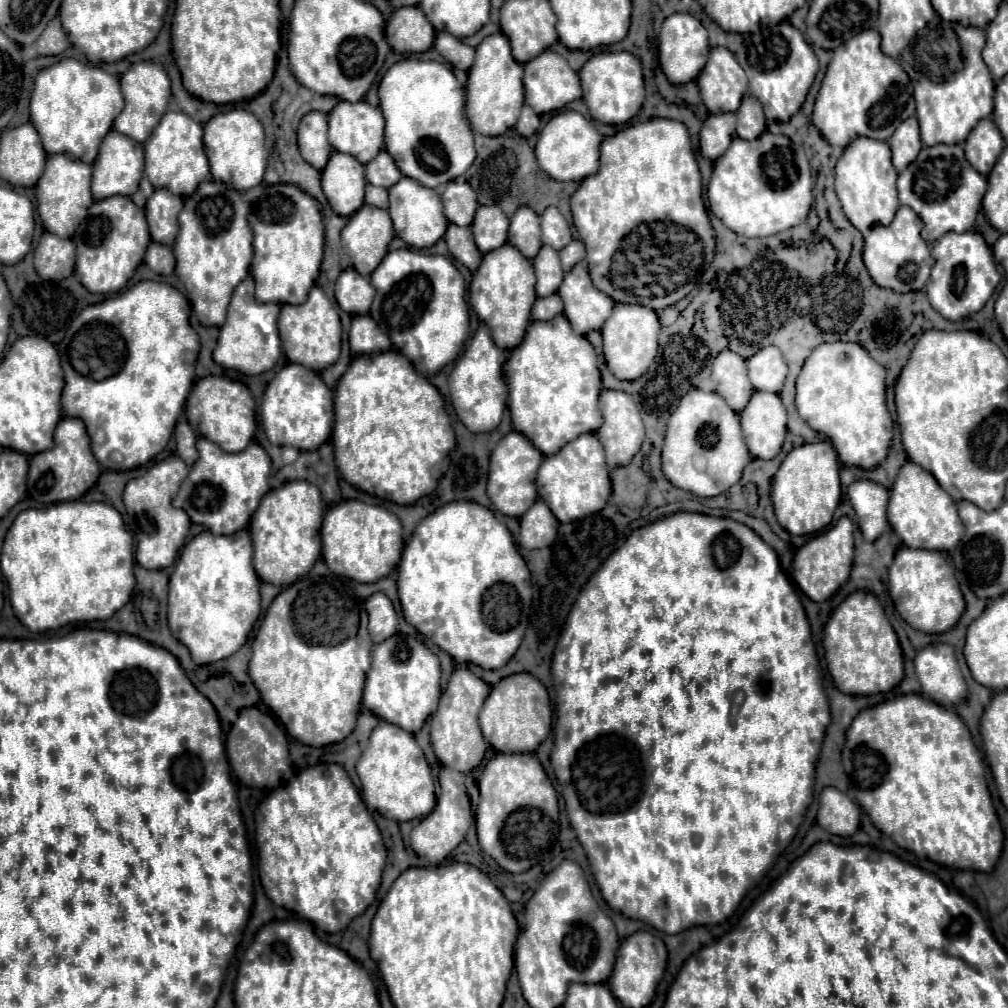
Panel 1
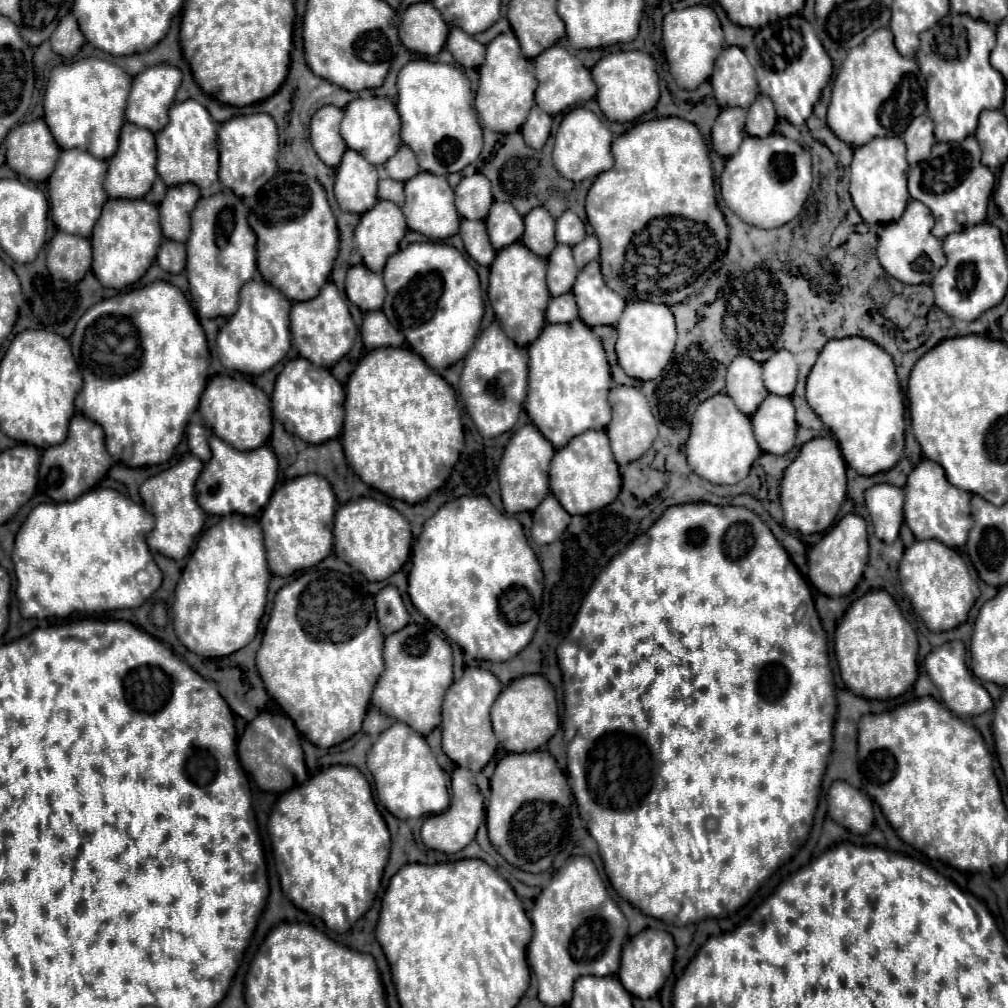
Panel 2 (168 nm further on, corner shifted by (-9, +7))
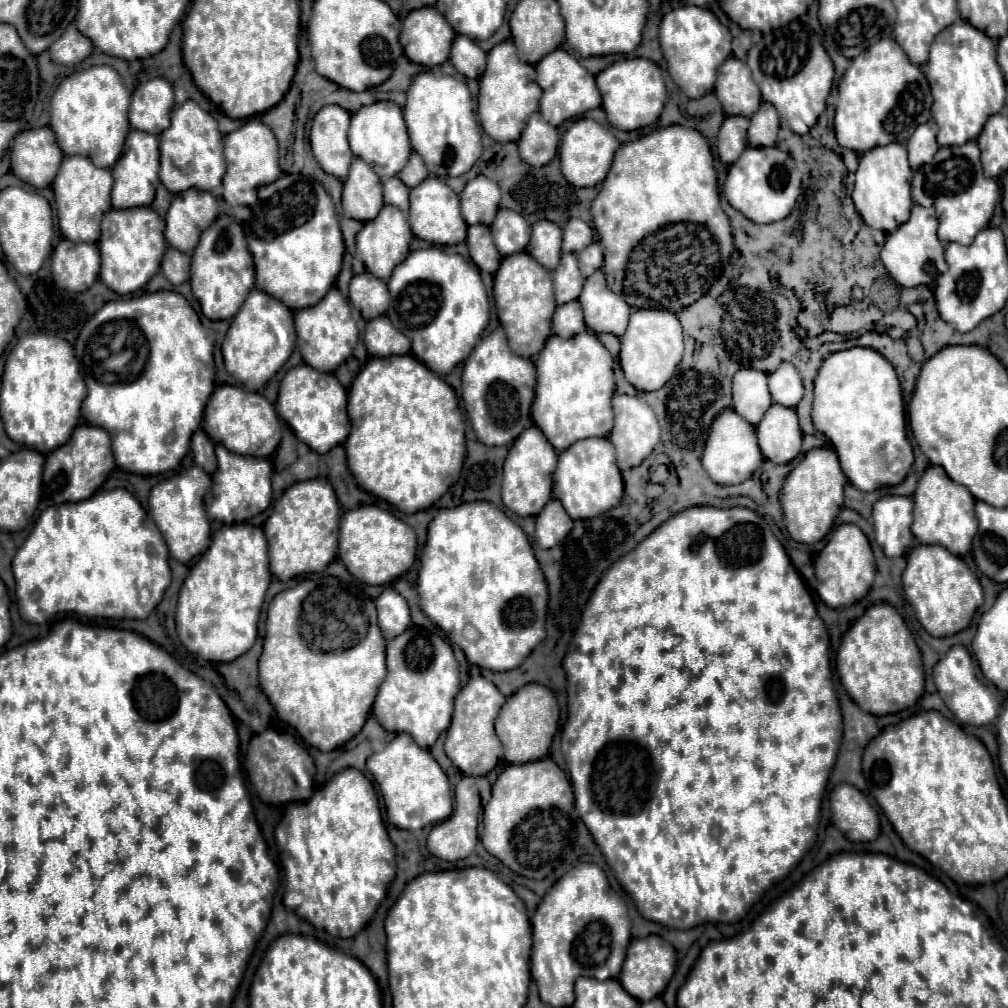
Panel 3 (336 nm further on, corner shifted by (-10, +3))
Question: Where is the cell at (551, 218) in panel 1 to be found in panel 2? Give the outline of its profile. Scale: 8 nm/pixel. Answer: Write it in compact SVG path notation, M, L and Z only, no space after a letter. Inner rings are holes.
M565 211L557 219L555 239L557 239L557 243L565 243L569 247L581 243L585 239L585 225L583 225L583 221L573 211Z

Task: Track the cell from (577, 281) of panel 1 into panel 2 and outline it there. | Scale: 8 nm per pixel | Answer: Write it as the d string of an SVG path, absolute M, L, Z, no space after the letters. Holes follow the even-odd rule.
M597 261L581 269L573 285L573 295L579 303L579 317L589 327L617 325L625 309L625 299L605 285Z

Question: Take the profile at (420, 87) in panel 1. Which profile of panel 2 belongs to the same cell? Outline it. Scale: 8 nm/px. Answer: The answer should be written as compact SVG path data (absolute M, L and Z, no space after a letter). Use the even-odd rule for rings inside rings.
M409 61L397 79L397 111L401 115L401 139L411 147L423 171L435 175L459 173L471 165L483 147L481 125L475 111L475 95L463 69L435 63L435 61Z

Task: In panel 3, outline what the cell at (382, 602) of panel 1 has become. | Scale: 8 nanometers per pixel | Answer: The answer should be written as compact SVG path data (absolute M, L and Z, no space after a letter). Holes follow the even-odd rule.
M388 587L378 599L378 625L386 641L404 633L410 627L410 611L406 599L392 587Z

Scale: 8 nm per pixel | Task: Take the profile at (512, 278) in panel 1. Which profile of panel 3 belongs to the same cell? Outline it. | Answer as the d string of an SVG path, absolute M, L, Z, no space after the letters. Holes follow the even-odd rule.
M526 251L502 259L494 275L494 301L500 325L506 331L512 351L520 357L534 357L550 337L550 319L556 309L550 273Z

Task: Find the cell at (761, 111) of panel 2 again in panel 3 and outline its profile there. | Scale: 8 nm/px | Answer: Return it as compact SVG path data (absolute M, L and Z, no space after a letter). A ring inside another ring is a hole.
M760 103L756 115L750 117L750 129L748 129L748 143L752 147L768 147L776 143L778 135L778 111L772 107L772 103Z

